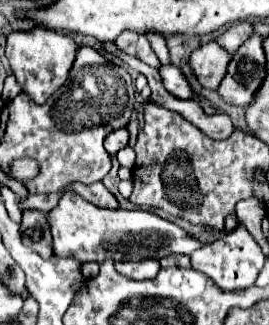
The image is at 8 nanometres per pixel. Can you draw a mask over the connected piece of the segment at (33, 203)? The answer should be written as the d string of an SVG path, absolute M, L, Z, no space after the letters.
M61 193L55 195L27 195L21 199L21 209L35 209L47 213L47 209L53 209L55 203L59 201Z

